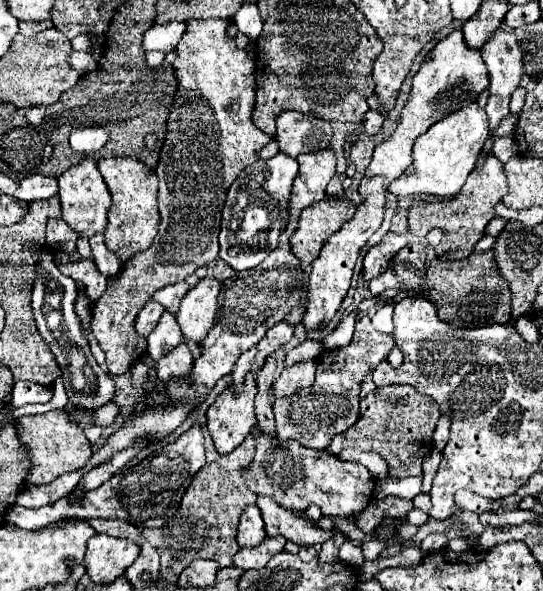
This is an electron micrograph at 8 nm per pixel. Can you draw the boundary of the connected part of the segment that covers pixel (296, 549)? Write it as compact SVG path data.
M286 544L286 550L288 552L294 552L294 554L298 554L304 562L310 562L314 556L316 556L316 550L312 548L312 546L298 546L298 544Z

